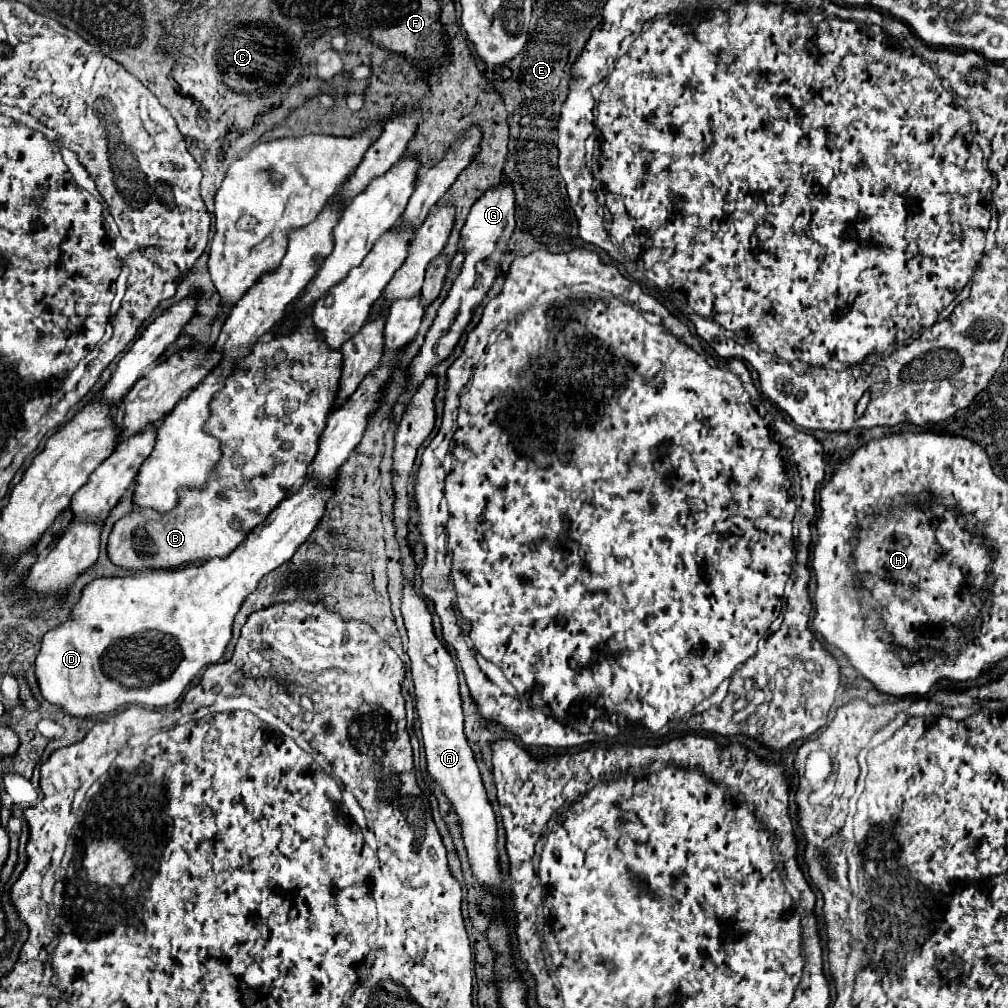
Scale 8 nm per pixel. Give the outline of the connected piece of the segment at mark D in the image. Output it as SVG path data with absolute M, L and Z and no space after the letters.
M308 481L308 485L302 485L298 493L294 493L292 497L284 499L268 517L262 525L254 527L244 545L238 545L238 549L234 549L228 557L216 557L216 559L210 559L202 565L190 565L190 567L184 567L180 571L144 571L144 573L138 573L138 575L130 575L130 577L102 577L102 579L94 579L92 583L88 583L82 591L82 597L80 601L74 605L72 609L72 621L64 623L64 625L58 625L56 629L48 631L42 639L42 647L40 647L40 653L36 657L36 679L38 679L38 687L40 687L40 693L42 697L62 709L64 713L72 715L72 717L92 717L92 715L110 715L110 713L116 713L120 711L122 707L126 705L144 705L144 707L164 707L164 705L172 705L182 693L184 689L188 687L188 683L200 673L200 669L204 669L208 663L218 663L218 659L222 657L228 641L232 639L232 623L234 623L234 617L242 605L242 601L254 593L254 589L258 587L258 581L268 575L270 571L274 571L276 567L280 567L282 563L286 563L292 555L294 555L294 549L298 549L310 535L310 531L316 527L316 523L320 521L322 513L324 513L324 505L326 501L332 497L332 481L324 483L324 485L316 485L314 481Z

